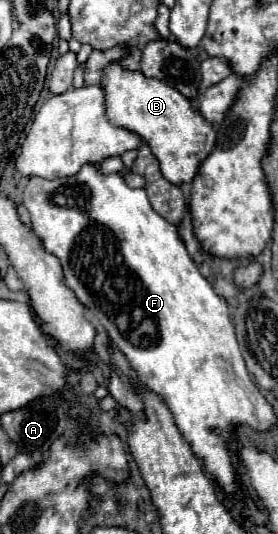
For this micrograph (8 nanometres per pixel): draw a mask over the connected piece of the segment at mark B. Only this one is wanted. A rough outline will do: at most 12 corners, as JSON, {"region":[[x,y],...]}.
{"region":[[103,69],[107,117],[191,183],[217,131],[159,79]]}

